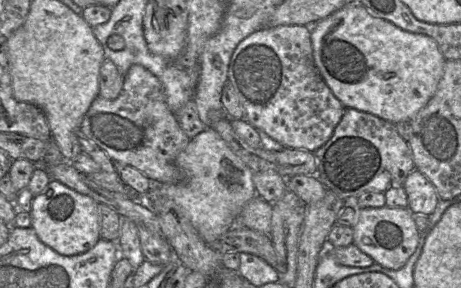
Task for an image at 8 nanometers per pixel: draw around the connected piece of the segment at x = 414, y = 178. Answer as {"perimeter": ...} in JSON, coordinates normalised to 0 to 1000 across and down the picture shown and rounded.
{"perimeter":[[[907,590],[887,601],[872,653],[883,674],[883,722],[896,743],[933,747],[954,698],[939,639]]]}

